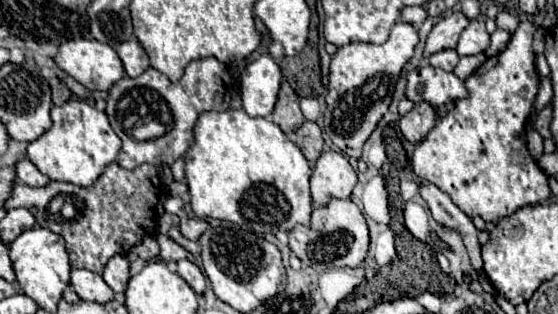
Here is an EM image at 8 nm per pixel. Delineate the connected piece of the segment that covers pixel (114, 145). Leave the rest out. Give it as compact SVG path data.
M71 99L59 107L53 107L51 119L53 127L29 143L27 157L43 175L53 181L67 181L79 187L93 185L105 167L115 161L121 149L121 139L111 129L107 115L81 99Z

